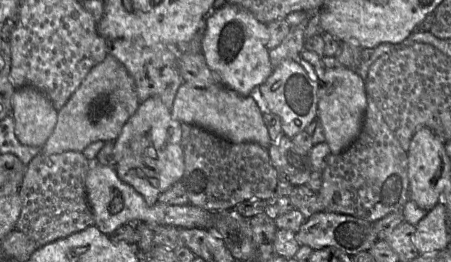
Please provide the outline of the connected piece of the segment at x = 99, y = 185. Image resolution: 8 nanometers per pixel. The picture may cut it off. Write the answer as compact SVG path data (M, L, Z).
M96 161L90 162L85 187L87 200L94 215L95 225L106 235L110 235L124 224L133 223L173 225L186 229L200 228L210 230L216 216L216 212L210 212L191 204L178 206L157 202L150 206L141 194L118 177L115 168L103 166Z

